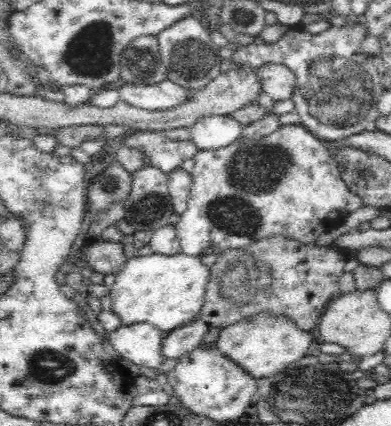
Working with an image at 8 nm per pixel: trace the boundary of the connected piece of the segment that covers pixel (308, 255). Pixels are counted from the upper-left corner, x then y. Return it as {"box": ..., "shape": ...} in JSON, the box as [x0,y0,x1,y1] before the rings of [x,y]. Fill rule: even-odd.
{"box":[161,235,349,359],"shape":[[[283,235],[251,242],[249,247],[226,248],[216,255],[200,314],[193,322],[166,333],[161,343],[163,359],[186,358],[211,329],[223,330],[259,313],[273,315],[275,319],[286,318],[301,332],[315,332],[325,307],[340,294],[339,279],[349,260],[349,251],[340,245],[321,247]]]}

